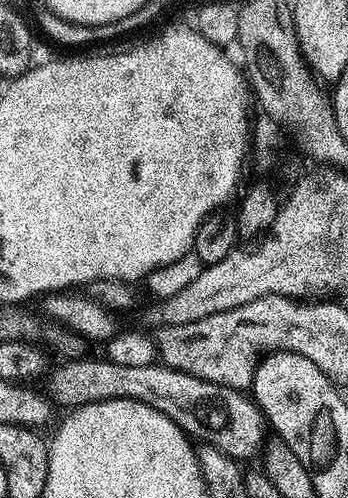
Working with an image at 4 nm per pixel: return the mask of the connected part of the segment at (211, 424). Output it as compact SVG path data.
M85 356L59 364L61 366L49 376L46 389L47 397L57 407L75 408L95 402L141 402L174 420L189 439L201 438L201 443L218 448L237 460L252 458L255 454L257 457L265 441L266 422L260 407L247 393L239 390L207 382L163 364L130 368L126 364L109 362L104 356Z

